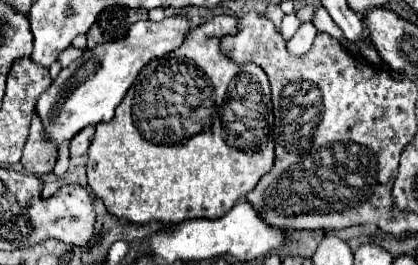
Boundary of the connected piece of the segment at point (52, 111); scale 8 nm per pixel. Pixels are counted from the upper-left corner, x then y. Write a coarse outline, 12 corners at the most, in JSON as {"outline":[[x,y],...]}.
{"outline":[[188,20],[136,22],[62,68],[36,114],[54,148],[110,122]]}

